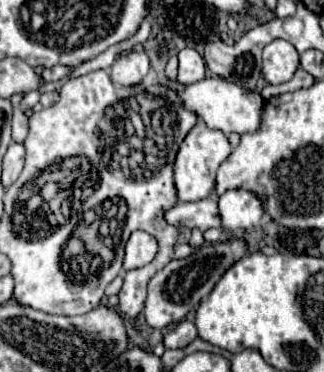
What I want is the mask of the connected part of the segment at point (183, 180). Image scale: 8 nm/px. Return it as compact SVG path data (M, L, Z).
M197 121L197 125L183 139L183 143L177 151L177 157L175 157L173 173L175 173L177 199L179 201L201 201L201 199L209 197L213 191L213 185L215 185L215 171L229 157L229 153L231 153L231 145L229 145L227 137L221 131L207 129L207 125L203 121Z

